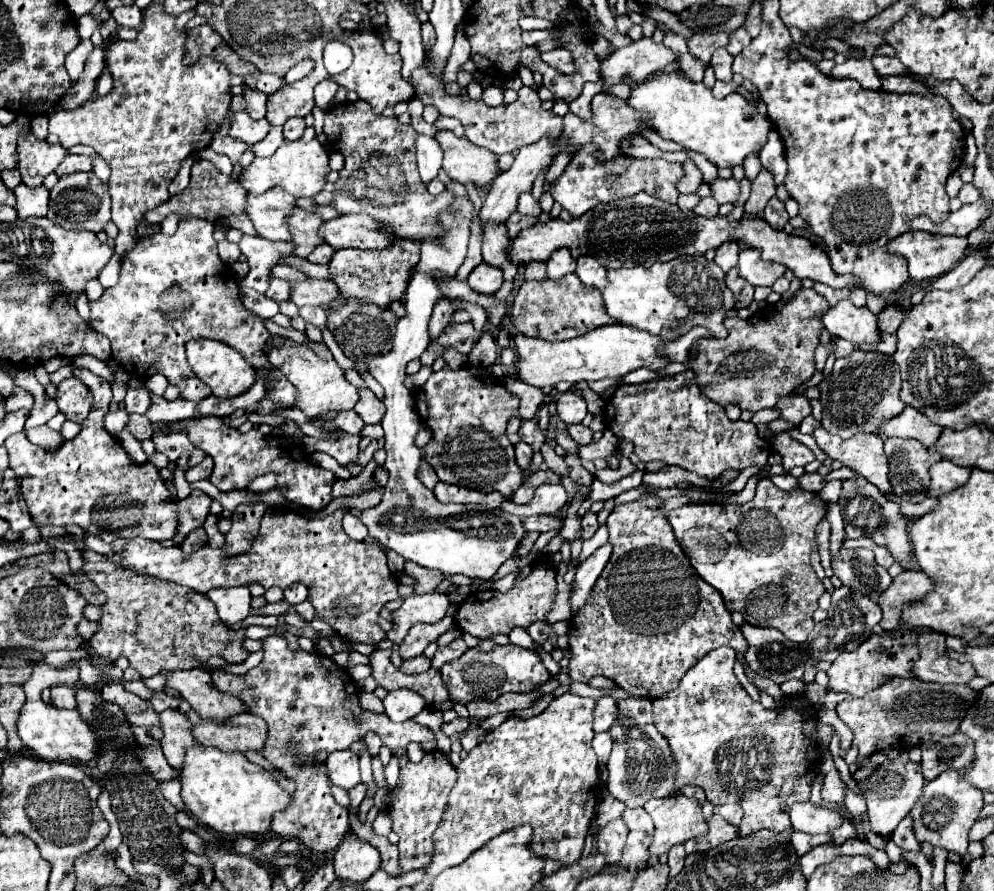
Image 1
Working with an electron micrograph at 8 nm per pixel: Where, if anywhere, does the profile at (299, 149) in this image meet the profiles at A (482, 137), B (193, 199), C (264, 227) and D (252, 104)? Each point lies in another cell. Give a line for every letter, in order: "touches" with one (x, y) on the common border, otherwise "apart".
A: apart
B: touches (242, 186)
C: touches (274, 187)
D: apart

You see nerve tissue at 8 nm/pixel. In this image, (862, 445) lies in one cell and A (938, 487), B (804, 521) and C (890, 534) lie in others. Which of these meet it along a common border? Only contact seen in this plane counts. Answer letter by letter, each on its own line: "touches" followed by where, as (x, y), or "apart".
A: apart
B: apart
C: touches (873, 484)

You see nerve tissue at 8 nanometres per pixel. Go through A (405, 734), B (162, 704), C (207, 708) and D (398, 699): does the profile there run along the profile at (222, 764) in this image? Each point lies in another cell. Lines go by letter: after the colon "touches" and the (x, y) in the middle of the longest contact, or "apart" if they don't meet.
A: touches (279, 812)
B: apart
C: apart
D: apart

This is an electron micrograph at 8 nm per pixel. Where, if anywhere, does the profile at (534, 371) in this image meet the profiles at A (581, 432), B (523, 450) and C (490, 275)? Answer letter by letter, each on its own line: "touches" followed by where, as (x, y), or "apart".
A: apart
B: apart
C: apart

